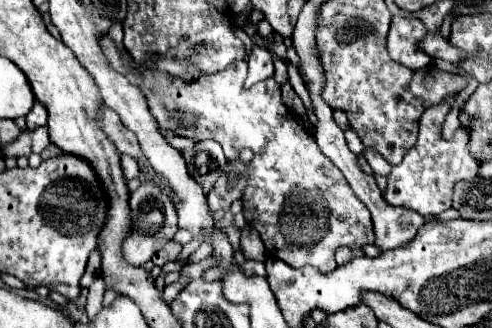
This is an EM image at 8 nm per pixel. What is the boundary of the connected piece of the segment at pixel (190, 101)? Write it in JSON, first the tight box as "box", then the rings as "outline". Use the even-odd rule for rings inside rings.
{"box":[100,34,374,272],"outline":[[[108,34],[100,38],[100,44],[114,70],[126,76],[136,76],[160,130],[194,138],[196,142],[206,138],[216,140],[228,158],[236,158],[242,148],[254,152],[250,162],[250,182],[242,196],[242,212],[246,222],[252,228],[258,228],[268,254],[296,268],[310,264],[320,272],[330,272],[336,266],[336,248],[362,248],[374,244],[368,208],[350,190],[344,174],[318,150],[318,144],[308,130],[284,106],[280,86],[274,78],[244,90],[247,62],[241,60],[232,62],[222,72],[198,74],[186,82],[136,62],[126,50],[116,48]],[[330,224],[334,224],[334,242],[320,242],[330,230]]]}

